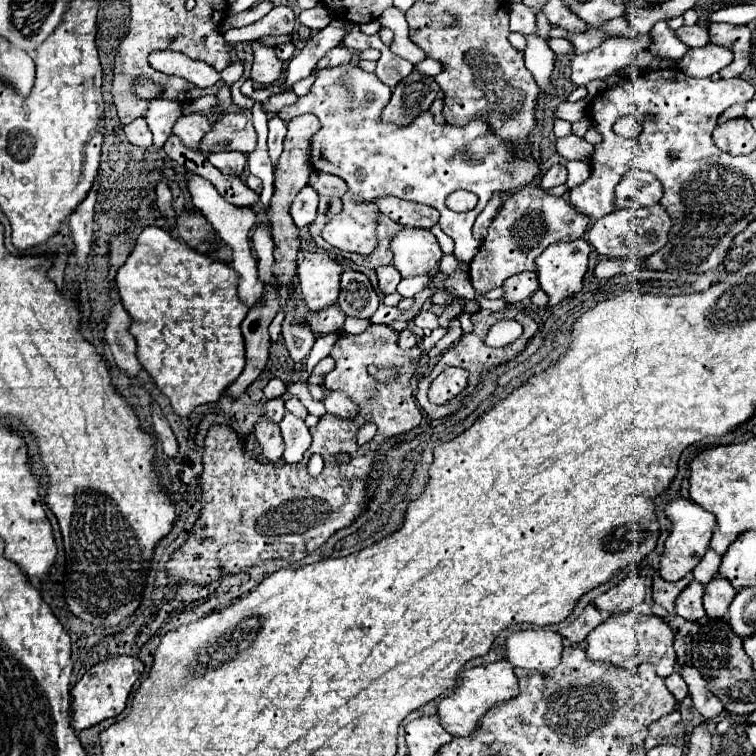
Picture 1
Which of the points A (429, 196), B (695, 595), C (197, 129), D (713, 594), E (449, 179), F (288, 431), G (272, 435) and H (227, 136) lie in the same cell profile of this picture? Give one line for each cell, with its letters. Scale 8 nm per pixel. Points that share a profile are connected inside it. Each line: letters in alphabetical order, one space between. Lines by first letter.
A E
B
C
D
F
G
H

